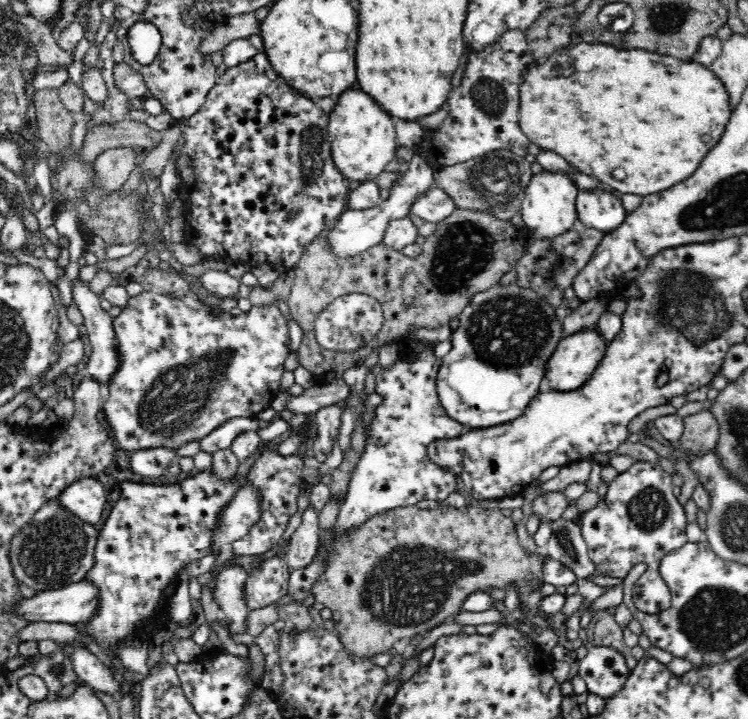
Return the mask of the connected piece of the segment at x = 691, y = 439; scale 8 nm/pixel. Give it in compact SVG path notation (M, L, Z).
M704 408L692 416L686 416L684 432L681 436L680 447L694 451L694 455L711 449L720 438L720 424L712 409Z

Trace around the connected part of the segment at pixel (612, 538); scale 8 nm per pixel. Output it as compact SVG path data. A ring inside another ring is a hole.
M634 460L634 463L622 474L617 475L608 486L608 491L600 498L596 507L582 511L576 519L582 535L588 545L588 554L594 561L596 575L606 575L614 578L624 578L630 569L637 564L644 563L647 569L638 578L632 588L632 600L638 610L648 614L658 614L671 606L671 592L659 573L662 557L670 550L684 546L688 542L686 528L686 514L684 507L672 493L672 475L660 464Z

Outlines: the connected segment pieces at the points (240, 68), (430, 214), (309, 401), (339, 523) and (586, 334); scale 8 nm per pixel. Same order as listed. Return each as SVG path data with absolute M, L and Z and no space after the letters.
M265 52L257 54L243 63L228 67L226 72L217 78L216 84L210 89L204 102L204 106L190 118L182 119L180 124L180 139L182 148L178 152L178 158L174 161L174 173L180 179L180 186L176 191L177 199L188 210L183 240L193 244L200 249L204 255L212 260L220 260L232 263L242 262L246 266L258 266L258 264L272 264L280 275L298 268L298 262L303 253L303 248L314 237L322 235L326 230L334 230L341 218L341 215L348 208L346 194L348 193L347 184L340 173L336 171L332 161L330 135L328 134L329 115L326 114L314 101L293 92L289 86L275 76L271 70L270 62L267 61Z
M437 187L428 188L415 198L410 204L409 216L419 217L428 222L442 222L456 210L452 198Z
M334 380L332 383L314 385L300 396L288 398L284 410L292 414L310 414L326 406L335 405L342 402L349 395L349 388L345 382Z
M419 343L414 348L399 350L394 364L380 368L375 376L375 390L384 395L384 400L375 407L374 418L367 429L366 450L352 474L336 522L330 528L337 538L346 540L348 534L388 510L416 506L424 500L445 501L458 490L455 476L443 472L427 453L432 441L456 438L466 429L450 418L439 401L435 376L440 363L430 345Z
M586 328L574 334L562 336L544 365L543 377L550 382L548 386L552 388L552 391L570 393L582 388L597 369L605 353L607 343L608 341L604 340L601 334L593 328Z

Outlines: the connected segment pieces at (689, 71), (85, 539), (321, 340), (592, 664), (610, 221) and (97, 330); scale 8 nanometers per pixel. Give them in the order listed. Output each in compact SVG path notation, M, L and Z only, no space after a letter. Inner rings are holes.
M580 41L573 45L558 47L551 55L547 56L546 60L534 60L528 63L517 87L519 125L532 144L536 144L542 150L552 150L552 152L564 156L572 166L576 166L583 174L596 176L596 178L614 186L620 192L640 194L640 196L646 196L646 194L652 194L658 192L658 190L666 190L666 186L674 186L674 182L680 182L682 178L690 176L700 166L700 160L706 156L710 146L714 146L714 142L718 142L721 138L725 129L724 126L726 126L732 112L729 102L727 102L725 88L709 68L700 66L693 60L688 64L688 62L680 62L676 58L652 54L652 52L646 52L646 50L620 50L620 48L610 46L610 44L588 44L588 42ZM614 168L622 168L626 172L626 178L616 180L612 176Z
M55 500L46 502L41 510L34 514L34 520L30 522L30 525L26 526L20 534L16 534L7 548L14 576L19 582L34 588L36 591L60 590L64 586L82 581L83 574L86 574L86 571L90 570L94 564L93 552L98 533L99 531L94 529L93 525L82 522L71 512L58 506Z
M348 293L335 298L321 311L316 322L316 342L332 352L354 352L370 344L384 326L382 303L373 296Z
M589 646L588 654L577 663L574 670L586 682L588 693L610 698L622 690L631 674L630 668L626 664L626 657L618 648Z
M580 190L575 202L578 219L587 227L592 227L599 231L613 231L624 223L626 216L628 216L621 200L616 200L610 192L588 192L588 190L584 192L584 190Z
M74 280L72 285L73 301L76 303L78 310L83 314L83 324L87 328L87 338L90 340L90 356L86 364L86 370L100 386L110 386L114 380L116 372L122 366L122 355L120 355L120 341L114 329L114 319L102 307L103 302L88 289L88 284L82 280Z

